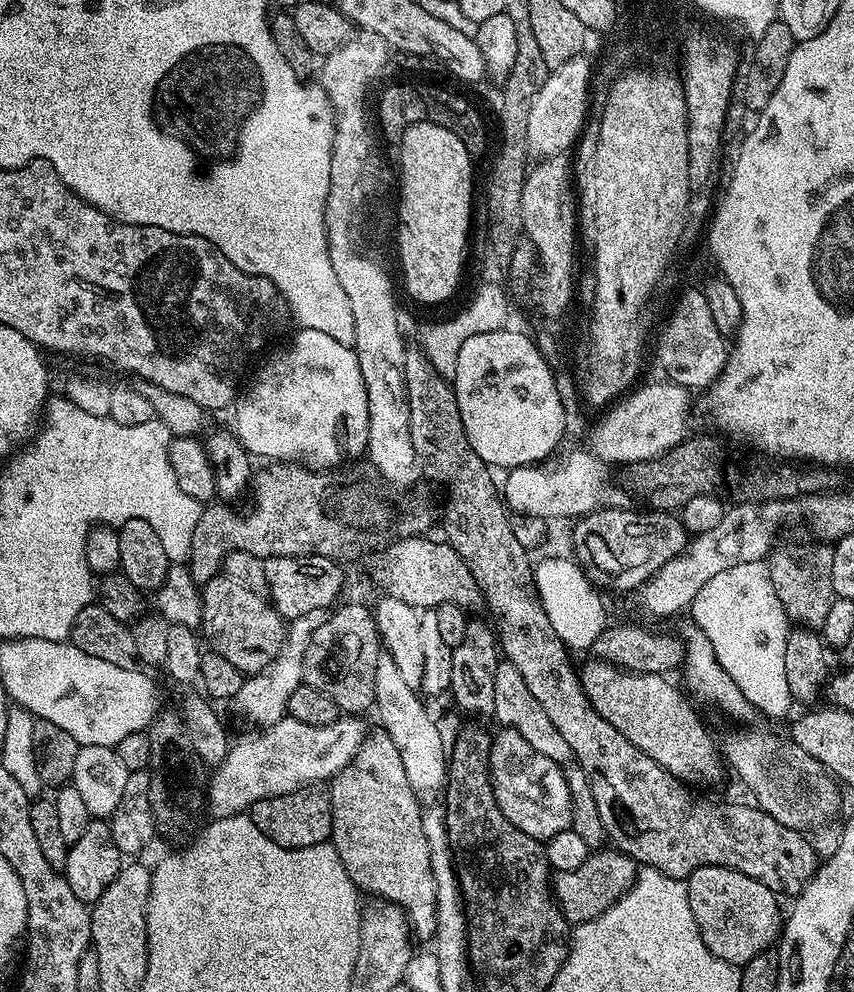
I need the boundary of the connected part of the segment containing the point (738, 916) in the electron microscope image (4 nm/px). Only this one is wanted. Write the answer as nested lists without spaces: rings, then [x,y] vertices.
[[[702,866],[688,876],[686,883],[694,922],[710,954],[728,964],[742,966],[779,941],[782,931],[782,912],[780,916],[780,904],[776,901],[779,899],[762,882],[722,866]]]

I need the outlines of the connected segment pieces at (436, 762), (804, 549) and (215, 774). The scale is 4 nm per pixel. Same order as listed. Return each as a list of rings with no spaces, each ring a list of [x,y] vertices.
[[[387,654],[380,655],[378,670],[374,670],[374,698],[374,712],[380,715],[380,720],[384,723],[381,724],[383,731],[388,732],[394,746],[398,746],[410,790],[421,802],[435,801],[443,793],[444,781],[448,778],[446,736],[444,740],[439,726],[432,721],[427,706],[423,704],[425,701],[418,695],[417,689],[402,679],[394,658]]]
[[[777,543],[770,553],[768,569],[778,602],[782,602],[782,610],[786,610],[789,621],[796,626],[820,630],[826,622],[826,614],[830,614],[834,599],[830,582],[834,554],[827,543],[808,543],[812,544]]]
[[[348,714],[326,726],[309,726],[285,718],[257,731],[257,736],[229,747],[226,758],[211,769],[206,789],[206,812],[221,820],[247,813],[262,798],[290,794],[299,788],[331,781],[358,754],[366,735],[363,719]]]

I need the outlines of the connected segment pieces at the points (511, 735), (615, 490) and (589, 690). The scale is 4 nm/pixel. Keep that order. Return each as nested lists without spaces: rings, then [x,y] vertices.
[[[501,727],[492,737],[492,749],[490,750],[490,774],[494,786],[494,798],[498,798],[498,806],[522,834],[530,834],[530,838],[546,842],[554,838],[562,830],[572,827],[572,803],[570,802],[570,790],[564,777],[565,769],[555,764],[546,754],[538,754],[522,734],[518,734],[512,728]]]
[[[588,450],[568,453],[558,462],[528,464],[524,468],[514,468],[502,480],[504,503],[513,513],[533,515],[551,521],[553,518],[570,520],[595,512],[597,508],[623,507],[628,499],[623,487],[614,486],[608,476],[607,463]]]
[[[592,658],[589,661],[585,668],[579,669],[580,681],[584,683],[584,693],[590,698],[590,704],[594,706],[594,710],[598,710],[598,714],[602,714],[602,718],[606,718],[606,722],[610,722],[610,726],[618,730],[618,734],[622,734],[631,744],[641,748],[650,758],[654,758],[654,762],[658,762],[658,766],[662,766],[681,782],[694,778],[712,784],[719,778],[720,764],[722,768],[721,749],[712,741],[707,726],[700,721],[699,714],[692,706],[693,701],[683,691],[680,693],[668,681],[671,679],[667,675],[638,674],[628,672],[625,668],[619,668],[618,665],[605,660]]]

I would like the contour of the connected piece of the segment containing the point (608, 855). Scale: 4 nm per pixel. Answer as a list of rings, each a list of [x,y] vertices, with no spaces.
[[[619,850],[604,851],[593,851],[586,858],[586,862],[578,866],[578,870],[557,872],[551,877],[552,895],[569,925],[597,920],[606,910],[610,910],[610,906],[614,906],[618,898],[624,896],[636,879],[638,865],[631,856]]]

